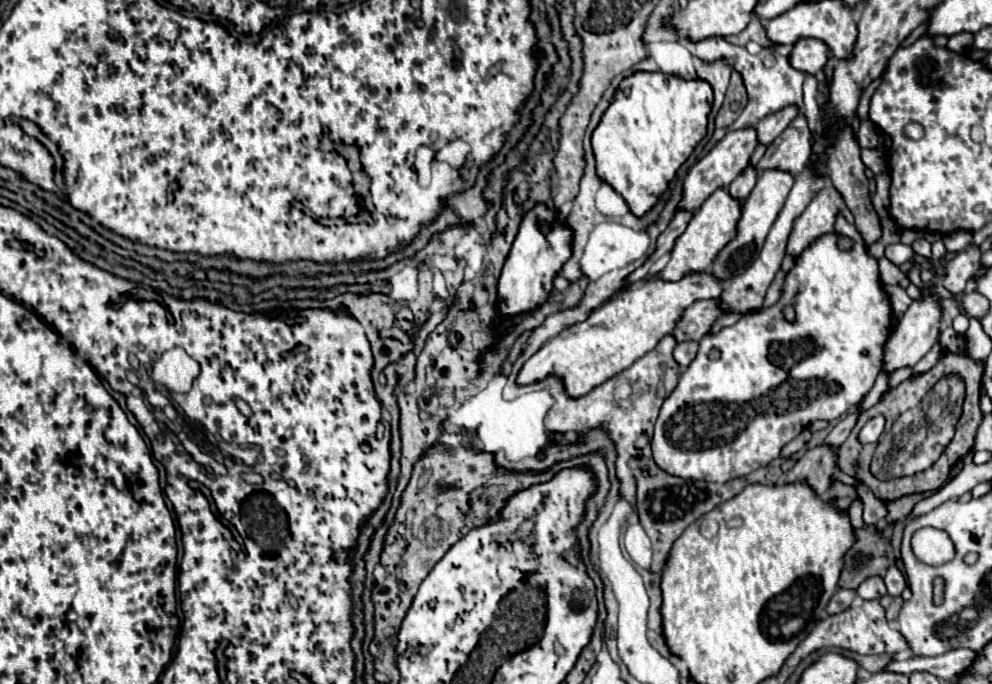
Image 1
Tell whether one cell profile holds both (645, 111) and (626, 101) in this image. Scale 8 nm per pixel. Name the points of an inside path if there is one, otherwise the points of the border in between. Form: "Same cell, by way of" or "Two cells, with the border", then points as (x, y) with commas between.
Same cell, by way of (635, 106)

